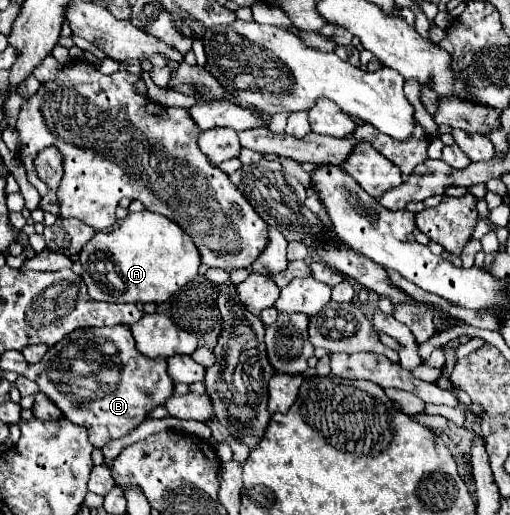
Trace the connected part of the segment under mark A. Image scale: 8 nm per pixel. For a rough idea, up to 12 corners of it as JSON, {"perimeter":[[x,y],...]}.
{"perimeter":[[141,211],[79,253],[95,301],[163,303],[199,251]]}

